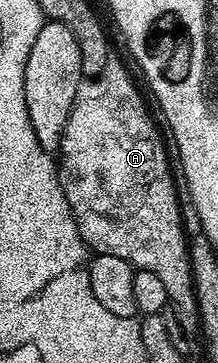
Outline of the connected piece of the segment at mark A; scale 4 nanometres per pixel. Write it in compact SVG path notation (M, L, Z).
M110 59L98 73L101 74L90 81L89 78L82 80L81 86L75 91L75 103L65 128L61 161L59 157L65 198L77 220L77 230L94 254L119 255L119 259L127 259L134 270L142 269L159 275L163 287L167 287L172 308L179 311L185 323L196 326L199 321L197 292L193 286L187 234L185 226L181 224L179 189L173 186L165 141L153 126L149 109L136 83L129 78L128 71L116 59Z

